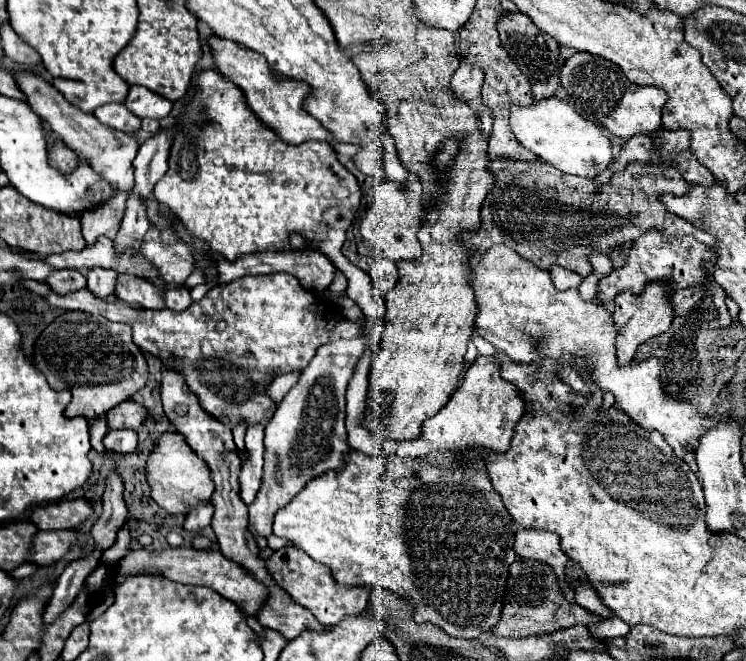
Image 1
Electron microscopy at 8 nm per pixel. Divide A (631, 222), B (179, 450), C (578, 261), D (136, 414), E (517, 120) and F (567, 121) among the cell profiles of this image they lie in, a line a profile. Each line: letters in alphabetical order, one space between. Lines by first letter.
A C
B
D
E F

